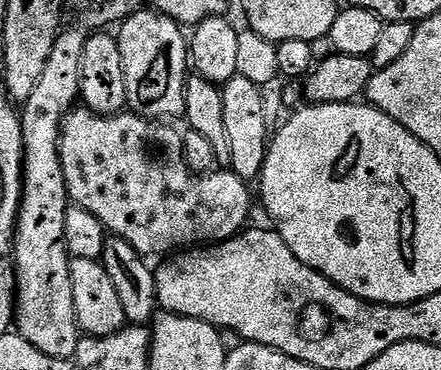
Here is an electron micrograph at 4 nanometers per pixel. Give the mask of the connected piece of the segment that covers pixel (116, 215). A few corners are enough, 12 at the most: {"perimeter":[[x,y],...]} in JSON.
{"perimeter":[[67,111],[69,202],[144,257],[247,226],[247,180],[177,126]]}

